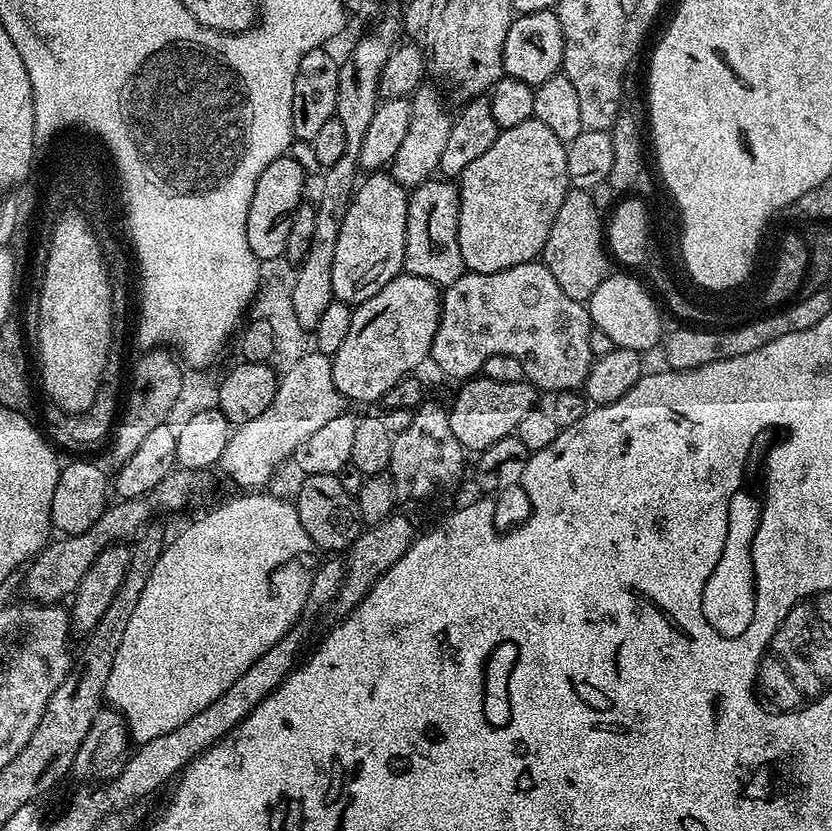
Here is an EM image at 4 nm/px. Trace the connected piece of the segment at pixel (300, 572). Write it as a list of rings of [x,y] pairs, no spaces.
[[[236,494],[233,500],[228,500],[225,504],[217,506],[213,512],[205,514],[201,520],[196,520],[176,541],[169,543],[164,552],[158,558],[154,571],[150,574],[150,579],[146,581],[146,587],[142,589],[142,598],[138,598],[138,606],[134,606],[134,615],[126,626],[126,631],[122,637],[122,646],[114,654],[114,666],[110,666],[110,678],[106,682],[104,699],[111,707],[117,709],[124,721],[128,723],[129,737],[137,745],[150,742],[150,738],[158,738],[162,734],[170,734],[170,730],[178,730],[182,722],[190,722],[198,710],[210,706],[222,694],[222,690],[227,690],[238,682],[238,677],[246,674],[278,638],[282,638],[300,619],[302,610],[306,606],[306,594],[310,594],[312,579],[318,567],[318,549],[316,543],[306,534],[302,522],[296,513],[295,503],[279,500],[276,496],[264,496],[268,494]]]

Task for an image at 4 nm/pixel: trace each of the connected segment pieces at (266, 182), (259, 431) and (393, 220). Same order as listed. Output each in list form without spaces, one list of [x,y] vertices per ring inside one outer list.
[[[285,154],[278,157],[262,175],[258,178],[258,186],[254,186],[254,198],[250,198],[250,210],[246,214],[246,242],[250,242],[250,250],[254,250],[256,259],[261,262],[267,260],[280,260],[286,250],[286,238],[290,235],[290,222],[294,210],[302,203],[304,192],[304,168],[292,157],[292,154]]]
[[[309,350],[304,358],[299,358],[293,364],[287,365],[283,369],[282,375],[276,381],[276,393],[274,402],[258,414],[258,418],[250,418],[250,422],[235,425],[230,442],[222,454],[218,468],[224,471],[240,490],[264,490],[272,480],[272,475],[280,468],[283,460],[291,461],[295,450],[306,442],[306,438],[311,438],[313,434],[326,426],[326,422],[331,422],[333,418],[338,418],[341,412],[345,411],[346,401],[343,394],[334,386],[334,374],[332,373],[332,357],[323,356],[321,352]]]
[[[384,170],[365,175],[359,181],[346,210],[346,218],[342,218],[338,246],[334,249],[335,299],[353,306],[361,304],[366,302],[366,298],[374,298],[386,282],[401,275],[406,250],[409,195],[409,189]]]

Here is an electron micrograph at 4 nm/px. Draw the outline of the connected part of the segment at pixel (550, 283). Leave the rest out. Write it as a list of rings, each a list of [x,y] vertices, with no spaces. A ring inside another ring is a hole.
[[[535,260],[511,267],[494,274],[465,271],[442,292],[440,321],[434,334],[430,353],[431,363],[436,363],[448,376],[457,376],[463,382],[475,377],[483,369],[486,358],[494,354],[514,354],[522,362],[522,370],[529,384],[537,389],[545,388],[548,394],[569,393],[579,389],[594,359],[590,350],[592,316],[581,301],[569,298],[558,286],[554,274],[541,261]]]

